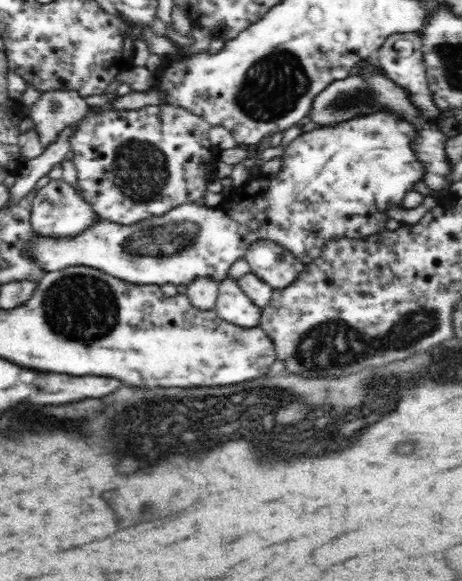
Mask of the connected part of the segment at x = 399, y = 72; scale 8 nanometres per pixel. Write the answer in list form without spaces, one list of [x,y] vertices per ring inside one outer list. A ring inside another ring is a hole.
[[[394,33],[392,36],[388,36],[384,45],[378,48],[378,51],[374,52],[372,57],[382,68],[382,71],[388,75],[388,78],[409,92],[409,99],[412,101],[412,105],[420,109],[422,115],[426,115],[428,119],[437,120],[440,116],[439,109],[434,105],[428,88],[421,43],[420,35],[416,33]]]

